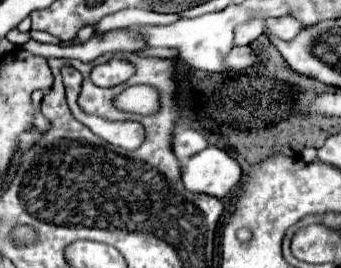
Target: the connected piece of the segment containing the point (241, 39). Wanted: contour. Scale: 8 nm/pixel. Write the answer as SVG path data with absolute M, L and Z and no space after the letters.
M248 21L244 25L238 25L236 29L236 37L234 37L234 45L240 47L240 45L250 45L258 35L262 35L262 23L264 21Z

